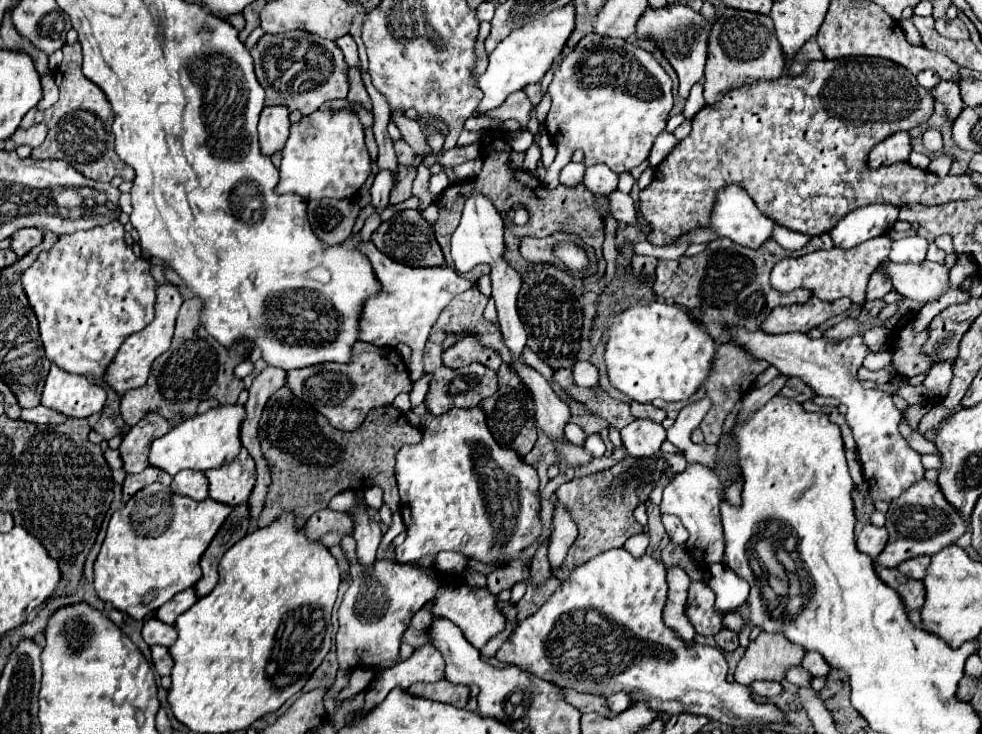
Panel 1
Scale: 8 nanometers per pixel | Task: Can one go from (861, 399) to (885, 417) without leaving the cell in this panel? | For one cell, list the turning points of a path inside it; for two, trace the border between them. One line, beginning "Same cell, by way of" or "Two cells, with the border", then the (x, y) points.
Same cell, by way of (869, 416)

